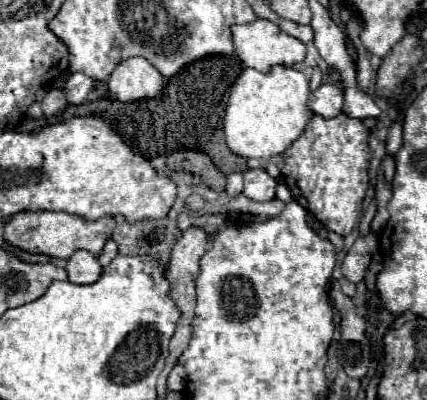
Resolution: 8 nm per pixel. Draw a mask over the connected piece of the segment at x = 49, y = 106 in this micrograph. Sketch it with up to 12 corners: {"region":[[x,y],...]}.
{"region":[[51,89],[41,101],[43,115],[51,117],[67,107],[59,89]]}

